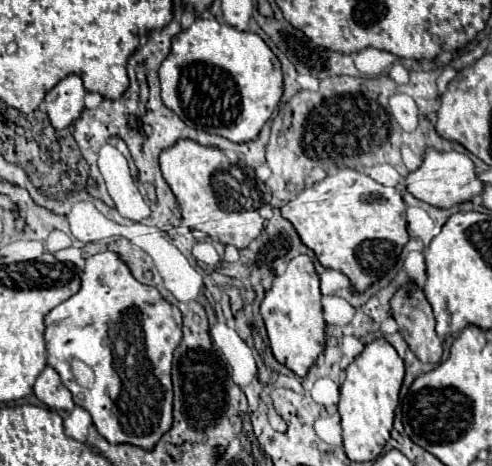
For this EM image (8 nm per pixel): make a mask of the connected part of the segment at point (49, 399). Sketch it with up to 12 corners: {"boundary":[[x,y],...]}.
{"boundary":[[46,366],[34,394],[52,410],[72,410],[72,394]]}

